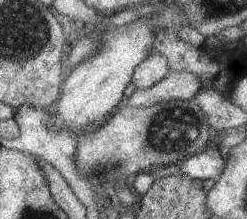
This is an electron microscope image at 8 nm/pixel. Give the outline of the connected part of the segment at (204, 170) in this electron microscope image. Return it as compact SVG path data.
M217 149L212 154L199 152L185 158L178 165L189 180L206 180L220 176L225 169L225 152Z

